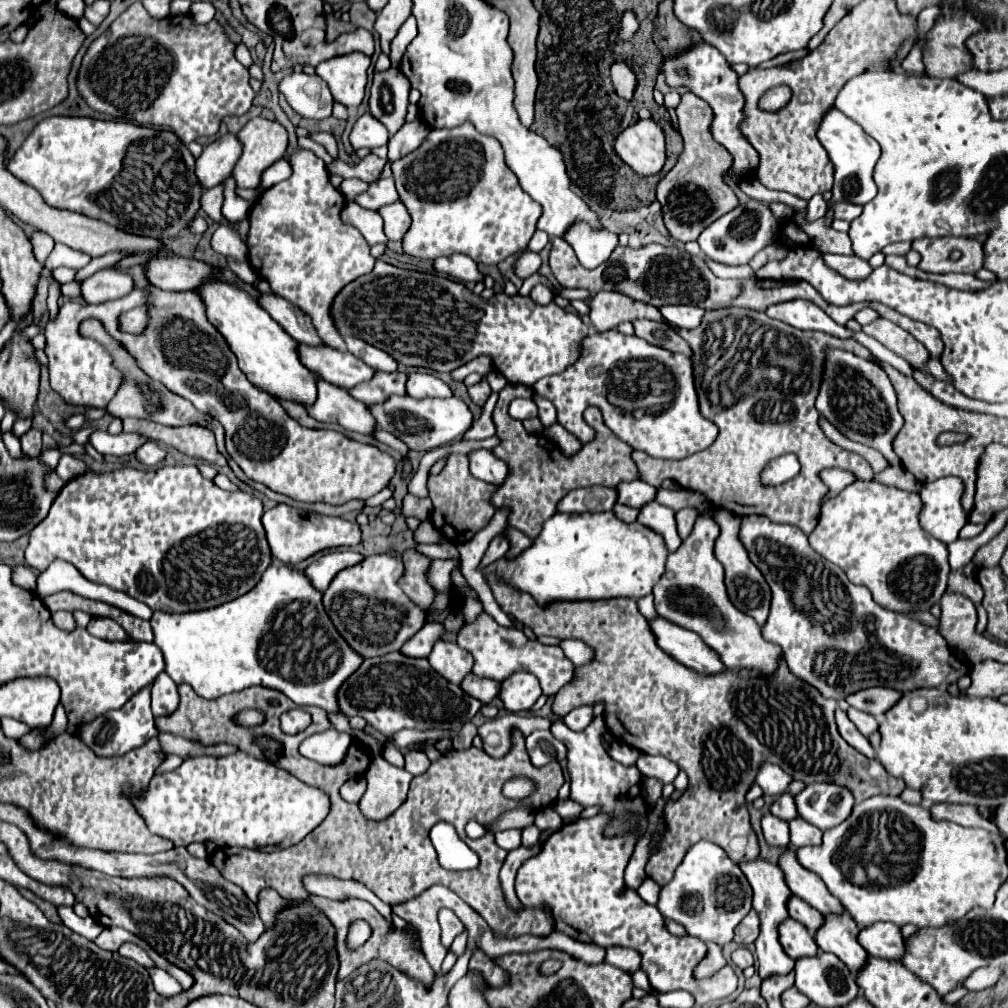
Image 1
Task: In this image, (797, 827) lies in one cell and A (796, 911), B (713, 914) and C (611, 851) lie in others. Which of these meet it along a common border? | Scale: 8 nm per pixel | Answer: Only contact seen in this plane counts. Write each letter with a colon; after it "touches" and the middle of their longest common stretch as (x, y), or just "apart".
A: apart
B: apart
C: apart

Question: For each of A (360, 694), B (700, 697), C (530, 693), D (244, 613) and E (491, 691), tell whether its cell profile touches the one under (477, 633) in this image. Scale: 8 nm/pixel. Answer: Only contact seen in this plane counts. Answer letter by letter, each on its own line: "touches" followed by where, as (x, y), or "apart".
A: apart
B: touches (566, 683)
C: touches (529, 673)
D: apart
E: touches (485, 677)

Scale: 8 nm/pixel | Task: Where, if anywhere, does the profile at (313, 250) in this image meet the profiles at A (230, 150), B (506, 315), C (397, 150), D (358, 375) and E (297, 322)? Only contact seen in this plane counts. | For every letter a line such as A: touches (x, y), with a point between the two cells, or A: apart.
A: apart
B: touches (339, 292)
C: apart
D: touches (334, 347)
E: touches (303, 313)

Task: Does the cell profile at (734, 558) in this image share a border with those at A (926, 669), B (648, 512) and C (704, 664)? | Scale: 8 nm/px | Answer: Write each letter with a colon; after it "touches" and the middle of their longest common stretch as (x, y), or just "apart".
A: touches (757, 569)
B: apart
C: apart

